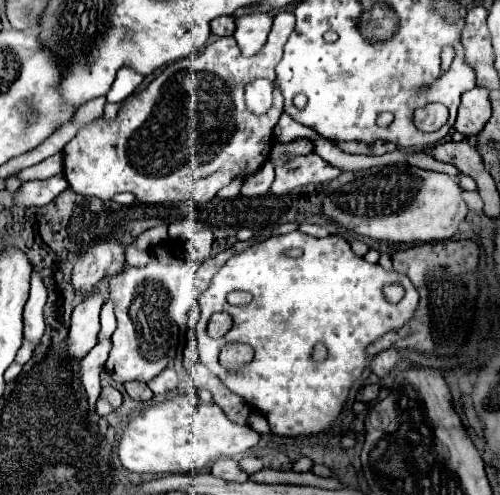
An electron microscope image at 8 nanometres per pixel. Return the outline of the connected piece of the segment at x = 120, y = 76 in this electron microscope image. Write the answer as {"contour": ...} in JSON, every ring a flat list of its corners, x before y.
{"contour":[[131,67,119,69,115,83,107,93,107,101,121,103,125,97,129,97,141,85,141,81,143,81,143,75,139,75,135,69,131,69]]}

